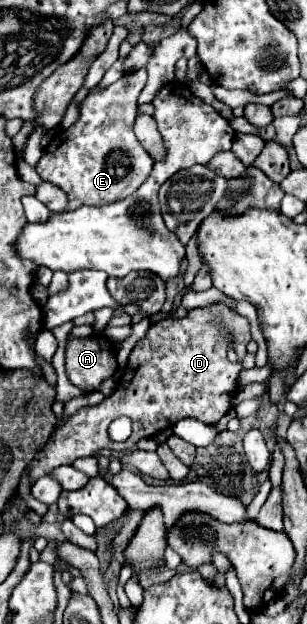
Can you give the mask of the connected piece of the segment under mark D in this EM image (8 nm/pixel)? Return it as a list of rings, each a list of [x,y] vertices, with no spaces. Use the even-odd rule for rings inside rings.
[[[210,305],[210,307],[204,307],[204,309],[192,309],[182,319],[166,317],[158,323],[152,323],[146,337],[130,353],[128,375],[122,375],[122,379],[118,383],[118,389],[110,397],[106,397],[102,403],[92,405],[92,407],[90,405],[82,407],[64,425],[60,425],[54,431],[54,435],[48,439],[48,443],[36,453],[36,457],[28,465],[30,485],[36,483],[40,477],[48,475],[58,465],[72,465],[80,457],[92,457],[96,451],[102,451],[102,449],[126,451],[126,449],[134,447],[140,439],[156,437],[164,429],[170,429],[180,419],[192,417],[192,419],[198,419],[206,425],[216,423],[232,407],[230,401],[234,399],[234,395],[238,391],[238,373],[242,371],[240,361],[246,355],[248,341],[250,341],[248,321],[244,317],[238,317],[238,313],[234,313],[232,309],[226,309],[226,305]],[[230,339],[234,339],[234,353],[238,355],[238,363],[232,363],[228,359],[228,341]],[[120,415],[126,415],[126,417],[132,419],[132,435],[124,443],[114,443],[108,437],[108,427]]]

